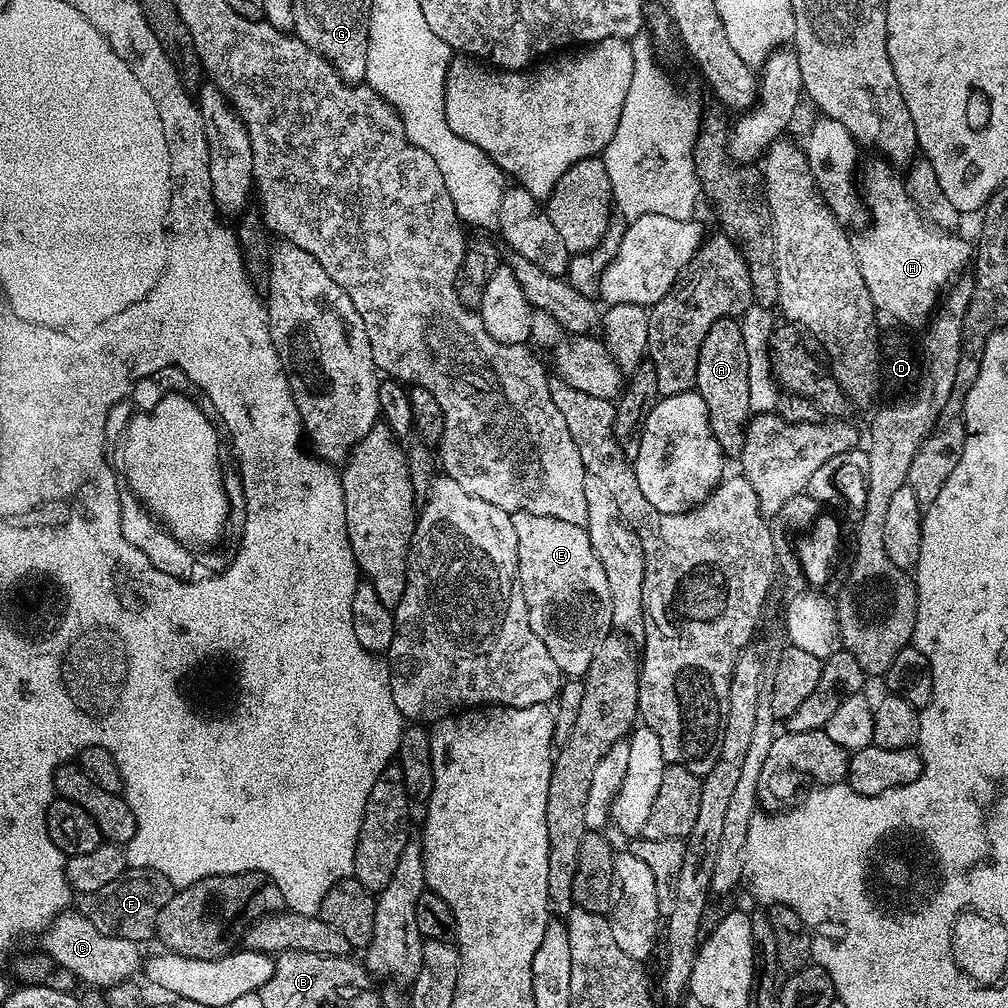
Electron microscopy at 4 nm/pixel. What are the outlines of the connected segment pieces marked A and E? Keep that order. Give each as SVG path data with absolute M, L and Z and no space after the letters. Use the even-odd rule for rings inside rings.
M723 316L721 320L714 322L714 326L710 326L706 338L702 338L694 390L702 398L702 402L706 402L710 430L725 457L739 457L744 445L744 430L753 415L749 401L749 367L739 319Z
M529 512L512 513L512 521L518 538L516 579L528 607L530 630L542 638L542 646L550 650L560 673L568 678L583 677L598 646L609 636L612 622L610 582L606 582L606 570L590 546L588 529Z

